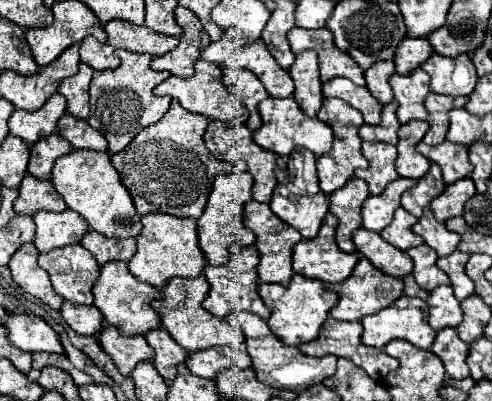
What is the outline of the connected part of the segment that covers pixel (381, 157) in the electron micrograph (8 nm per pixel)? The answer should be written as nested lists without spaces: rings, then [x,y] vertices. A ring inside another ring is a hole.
[[[362,143],[362,155],[368,159],[368,169],[360,169],[356,175],[368,183],[368,189],[372,195],[382,193],[382,189],[398,179],[398,173],[394,169],[394,157],[396,147],[386,143]]]

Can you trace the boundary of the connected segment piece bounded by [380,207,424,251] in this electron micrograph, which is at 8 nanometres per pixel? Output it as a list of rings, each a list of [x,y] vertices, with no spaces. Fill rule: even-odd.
[[[398,207],[396,213],[394,213],[392,223],[386,229],[382,229],[380,235],[382,235],[384,241],[388,241],[390,245],[394,245],[394,247],[398,247],[402,251],[406,251],[410,247],[418,247],[424,241],[422,241],[422,237],[418,237],[416,233],[412,233],[412,225],[416,221],[418,219],[414,215],[410,215],[406,209]]]

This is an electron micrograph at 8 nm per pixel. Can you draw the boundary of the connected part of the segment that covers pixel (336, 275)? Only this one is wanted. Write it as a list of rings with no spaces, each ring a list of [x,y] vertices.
[[[326,213],[322,227],[316,239],[302,239],[294,247],[294,271],[322,281],[322,283],[342,283],[350,277],[354,265],[360,259],[360,253],[344,253],[334,241],[338,219],[332,213]]]

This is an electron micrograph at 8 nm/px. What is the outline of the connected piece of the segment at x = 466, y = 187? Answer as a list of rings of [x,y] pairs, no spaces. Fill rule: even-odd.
[[[464,177],[462,181],[456,181],[444,189],[442,195],[438,195],[432,203],[430,209],[438,221],[446,221],[450,217],[458,217],[464,213],[466,201],[476,193],[474,181],[470,177]]]

